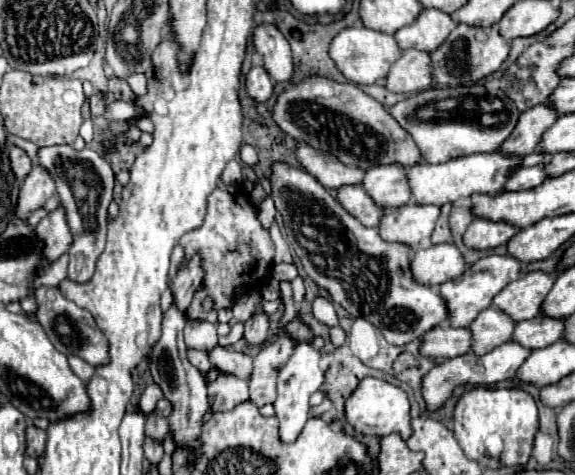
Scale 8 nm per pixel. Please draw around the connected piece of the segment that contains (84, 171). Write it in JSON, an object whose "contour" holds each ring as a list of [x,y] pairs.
{"contour":[[[73,145],[39,147],[37,163],[51,173],[73,235],[73,243],[69,247],[67,277],[79,283],[89,281],[95,271],[95,261],[99,259],[99,253],[103,253],[103,245],[105,245],[105,235],[107,235],[105,213],[113,199],[113,181],[115,181],[113,169],[97,151],[87,147],[77,151]]]}

